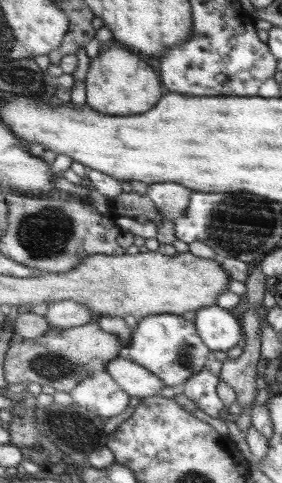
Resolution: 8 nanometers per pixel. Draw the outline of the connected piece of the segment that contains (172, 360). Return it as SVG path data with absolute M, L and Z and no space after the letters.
M165 313L146 316L138 323L133 330L131 345L125 350L129 360L153 372L163 380L165 386L180 387L191 376L202 371L209 356L209 348L191 322L181 318L181 315Z

